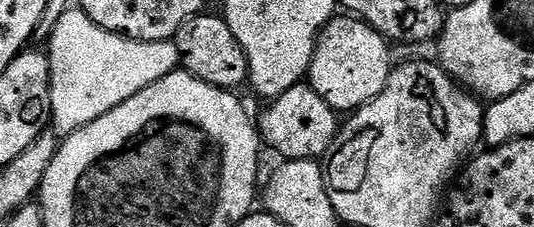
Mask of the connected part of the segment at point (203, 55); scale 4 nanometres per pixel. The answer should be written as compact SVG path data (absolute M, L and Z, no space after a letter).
M225 16L193 17L180 27L180 31L173 40L174 46L178 49L178 60L185 72L192 74L209 85L215 85L218 89L237 90L237 85L247 84L250 68L248 59L236 43L236 35L232 35L232 27L228 27Z

